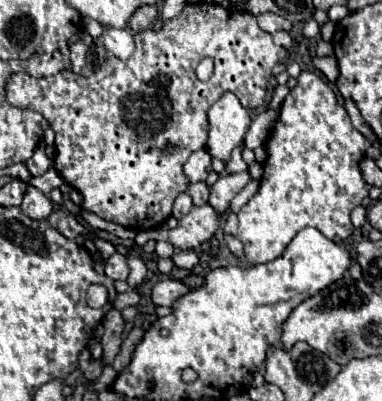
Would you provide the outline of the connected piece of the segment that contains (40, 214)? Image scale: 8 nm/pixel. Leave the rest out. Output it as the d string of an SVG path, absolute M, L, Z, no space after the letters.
M29 186L25 192L21 210L33 220L45 220L53 212L53 204L41 190L37 190L35 186Z

